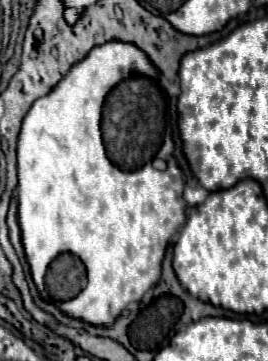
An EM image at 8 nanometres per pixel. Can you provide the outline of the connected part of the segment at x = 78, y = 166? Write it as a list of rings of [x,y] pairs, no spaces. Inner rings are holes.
[[[109,41],[105,45],[99,45],[99,47],[93,47],[85,59],[81,59],[79,63],[75,63],[71,67],[71,71],[53,87],[53,91],[41,99],[37,99],[29,113],[25,115],[23,119],[23,127],[21,127],[21,133],[19,133],[19,145],[17,145],[17,177],[19,177],[19,185],[17,185],[17,199],[19,199],[19,227],[21,227],[21,241],[23,241],[23,249],[25,249],[25,257],[27,257],[27,263],[29,263],[29,271],[31,271],[31,277],[37,285],[37,291],[39,295],[45,293],[45,275],[47,275],[47,267],[51,265],[53,259],[57,259],[59,255],[63,253],[71,253],[71,255],[77,255],[85,269],[87,269],[87,285],[85,289],[75,295],[69,301],[65,303],[59,303],[59,309],[65,313],[65,315],[71,315],[79,321],[85,321],[89,325],[95,325],[95,327],[105,327],[105,325],[113,325],[113,321],[117,321],[117,317],[121,317],[121,313],[125,313],[127,309],[127,303],[137,303],[141,301],[141,297],[157,283],[161,275],[161,261],[163,261],[165,255],[165,249],[167,249],[167,243],[171,239],[171,235],[185,223],[185,201],[183,201],[183,177],[181,177],[181,169],[177,167],[177,161],[171,157],[169,165],[165,171],[157,171],[153,169],[151,163],[145,163],[141,169],[137,171],[121,171],[117,169],[105,155],[105,147],[103,147],[103,139],[101,139],[101,107],[103,107],[103,101],[107,97],[107,93],[117,87],[121,81],[129,79],[129,77],[147,77],[147,79],[157,79],[159,73],[157,69],[153,67],[153,63],[147,59],[147,55],[137,49],[135,45],[131,43],[123,43],[123,41]]]

